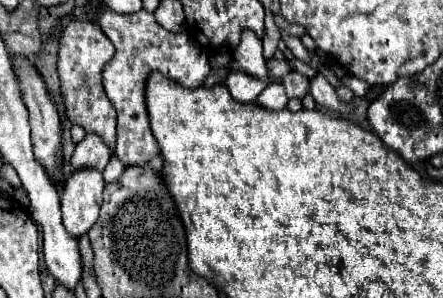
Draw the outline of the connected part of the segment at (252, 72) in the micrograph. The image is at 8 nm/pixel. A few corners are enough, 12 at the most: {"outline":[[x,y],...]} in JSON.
{"outline":[[242,32],[230,68],[258,80],[268,78],[262,42]]}

